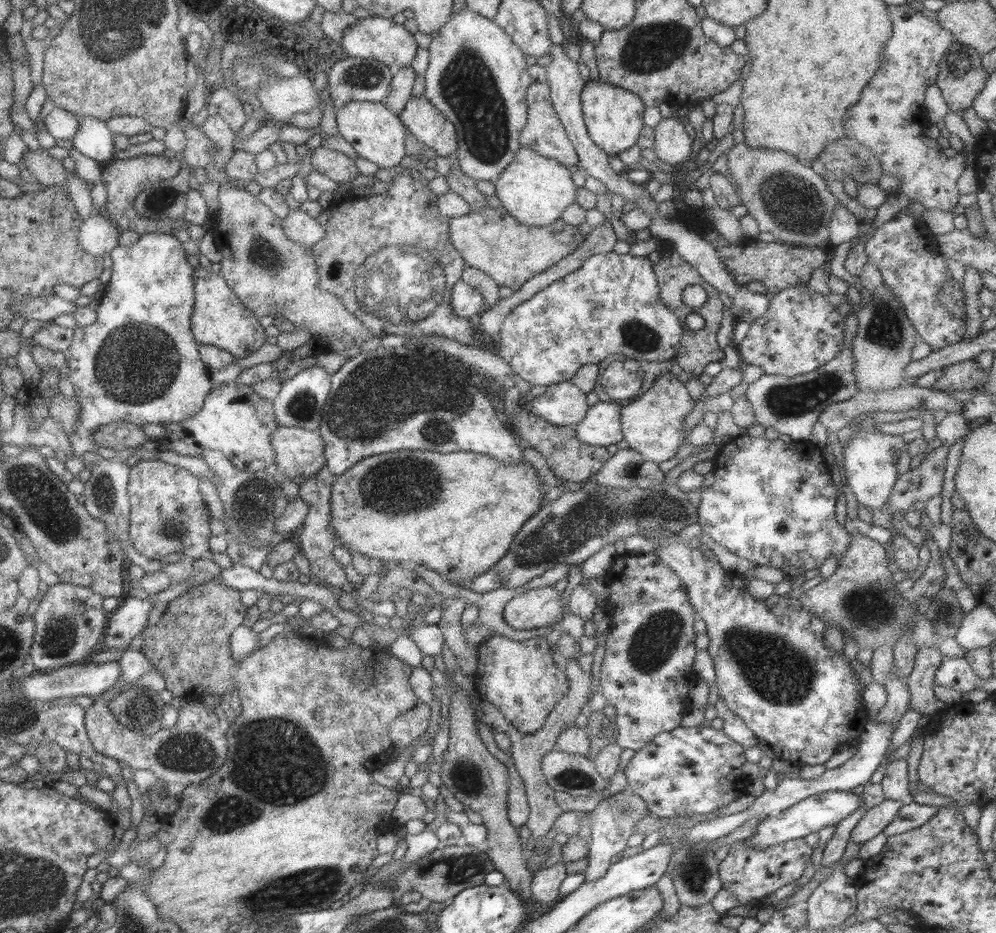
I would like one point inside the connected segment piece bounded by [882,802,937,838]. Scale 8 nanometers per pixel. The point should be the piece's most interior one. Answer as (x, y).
(912, 815)

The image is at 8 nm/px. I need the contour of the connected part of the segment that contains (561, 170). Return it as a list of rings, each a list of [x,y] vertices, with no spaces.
[[[520,146],[513,160],[493,182],[501,206],[522,225],[543,227],[560,218],[561,212],[575,203],[576,187],[569,168],[553,158],[547,158]]]

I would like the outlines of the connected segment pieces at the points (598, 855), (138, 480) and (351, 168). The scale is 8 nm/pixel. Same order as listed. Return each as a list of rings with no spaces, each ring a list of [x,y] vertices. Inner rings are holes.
[[[626,787],[618,794],[600,800],[597,807],[588,813],[589,816],[589,851],[587,852],[587,868],[584,870],[585,881],[593,882],[605,876],[610,866],[610,858],[620,854],[626,848],[627,835],[637,821],[647,817],[650,813],[641,797]]]
[[[140,460],[131,466],[126,491],[130,506],[129,534],[130,542],[143,558],[161,561],[167,554],[181,554],[181,560],[203,558],[209,553],[207,542],[209,533],[209,512],[205,507],[205,500],[199,491],[198,478],[190,474],[185,468],[164,464],[155,460]]]
[[[315,148],[310,154],[310,163],[313,171],[327,176],[336,183],[352,181],[358,175],[353,159],[335,150]]]

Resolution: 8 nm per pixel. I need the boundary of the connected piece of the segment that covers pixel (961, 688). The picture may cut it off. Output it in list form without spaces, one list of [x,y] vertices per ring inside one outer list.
[[[943,657],[935,671],[933,687],[937,684],[962,694],[973,690],[980,679],[963,657]]]

